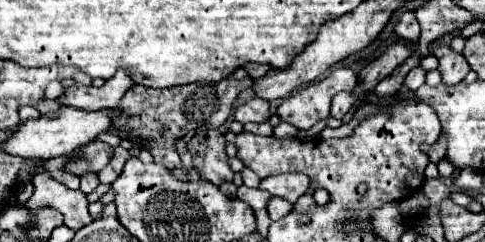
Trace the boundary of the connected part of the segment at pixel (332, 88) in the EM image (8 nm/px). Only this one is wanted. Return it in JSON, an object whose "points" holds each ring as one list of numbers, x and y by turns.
{"points":[[334,68,326,78,312,82,304,90,288,96,278,106,278,116,300,130,308,130,318,120,328,118,332,96,340,90,352,90,354,84,356,84,354,70]]}

